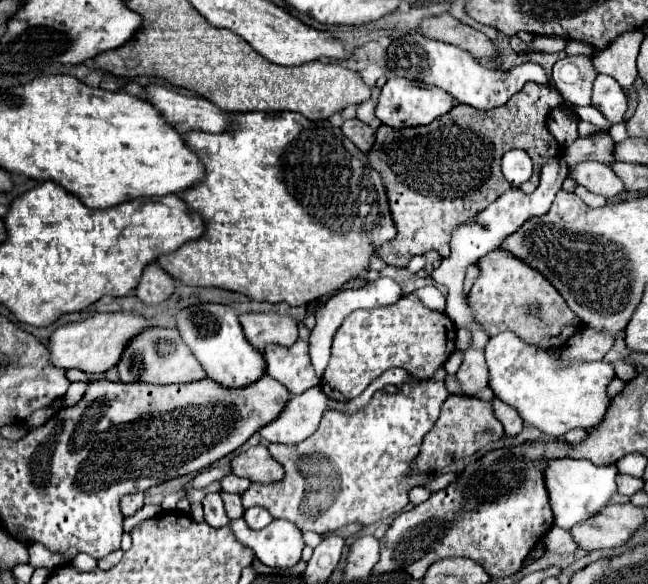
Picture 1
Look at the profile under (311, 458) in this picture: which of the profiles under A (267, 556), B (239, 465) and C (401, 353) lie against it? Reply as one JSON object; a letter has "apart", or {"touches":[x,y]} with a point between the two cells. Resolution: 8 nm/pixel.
{"A":{"touches":[291,522]},"B":{"touches":[277,462]},"C":{"touches":[421,379]}}

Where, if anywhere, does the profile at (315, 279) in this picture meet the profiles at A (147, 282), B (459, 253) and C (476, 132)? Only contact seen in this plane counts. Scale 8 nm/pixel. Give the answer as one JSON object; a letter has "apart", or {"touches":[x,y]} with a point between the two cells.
{"A":{"touches":[166,272]},"B":"apart","C":{"touches":[386,199]}}

